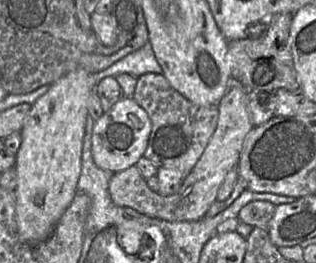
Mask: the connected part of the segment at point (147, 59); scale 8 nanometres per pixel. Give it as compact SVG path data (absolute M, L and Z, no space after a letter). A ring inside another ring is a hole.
M147 42L143 47L126 55L108 68L94 73L94 76L98 83L107 76L116 76L122 73L128 73L132 76L139 77L145 73L162 74L162 72L162 68L155 57L152 45L150 42Z

